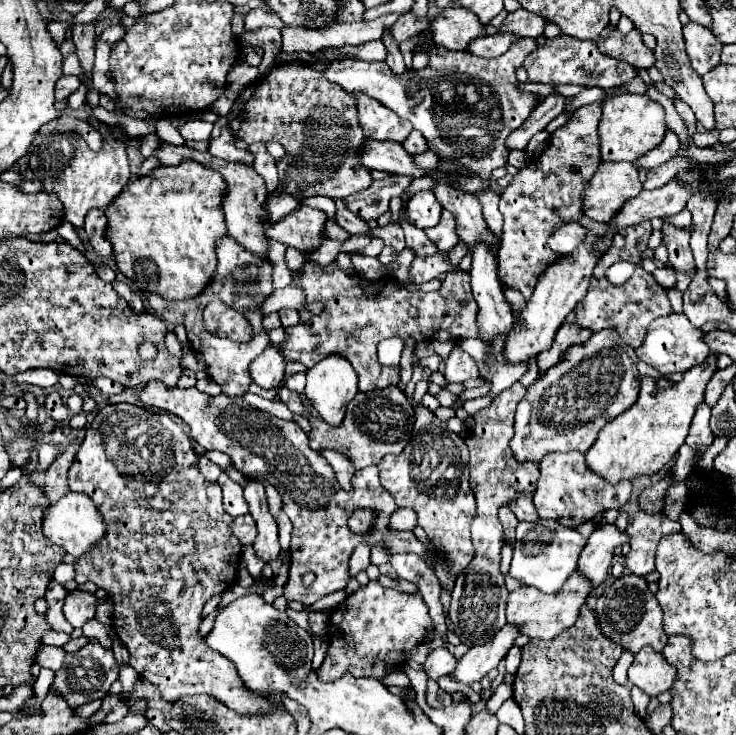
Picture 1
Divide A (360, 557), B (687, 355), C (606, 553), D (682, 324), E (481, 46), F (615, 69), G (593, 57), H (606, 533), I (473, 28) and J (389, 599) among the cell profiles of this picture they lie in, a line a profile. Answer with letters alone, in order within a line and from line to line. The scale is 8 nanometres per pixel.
A
B D
C H
E
F G
I
J

